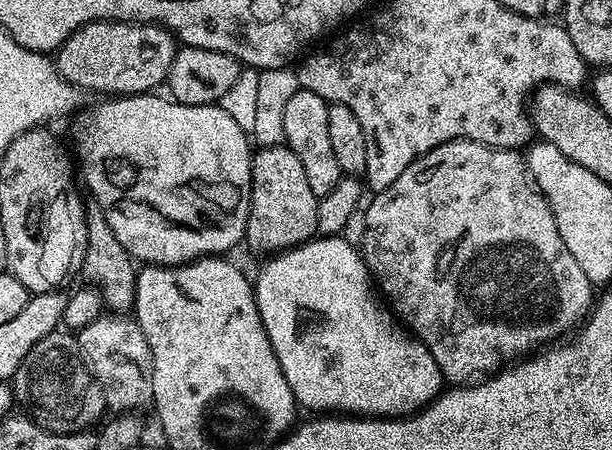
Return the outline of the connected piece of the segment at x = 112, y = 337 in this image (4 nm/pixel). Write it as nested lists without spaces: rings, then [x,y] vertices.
[[[104,314],[78,329],[79,353],[101,386],[112,413],[138,413],[153,401],[153,354],[138,320],[127,314]]]

